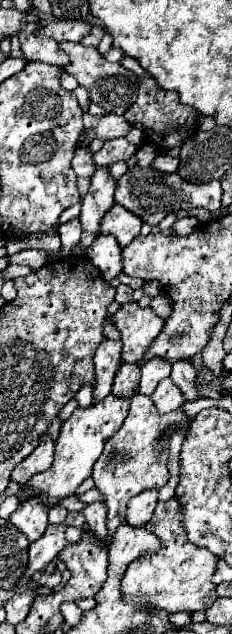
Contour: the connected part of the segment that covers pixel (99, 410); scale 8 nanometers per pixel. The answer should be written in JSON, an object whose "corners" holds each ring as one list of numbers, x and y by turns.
{"corners":[[109,394,99,404,91,404,87,408,77,408,71,414,71,418,65,420,63,426,61,426,61,436,59,436,59,440,55,444,55,460,53,460,51,468,45,470,45,472,35,474,27,482,27,486,31,488,31,492,19,494,19,498,27,500,29,496,37,496,37,498,43,500,43,504,53,506,59,498,75,494,77,486,85,478,91,476,93,464,101,456,107,438,111,438,111,434,115,434,115,430,119,430,119,426,123,424,123,420,127,416,129,402,131,402,129,398,119,398,115,394]]}

